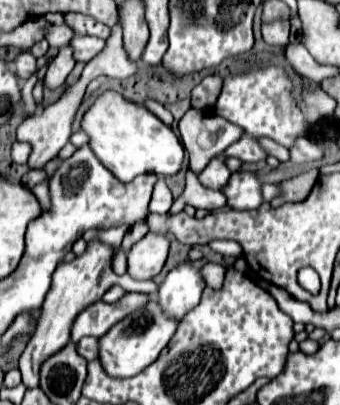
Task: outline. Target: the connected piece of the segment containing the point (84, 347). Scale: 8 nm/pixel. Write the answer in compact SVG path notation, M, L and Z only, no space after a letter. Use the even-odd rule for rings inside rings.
M84 337L77 343L77 352L88 362L98 357L98 339L94 337Z

